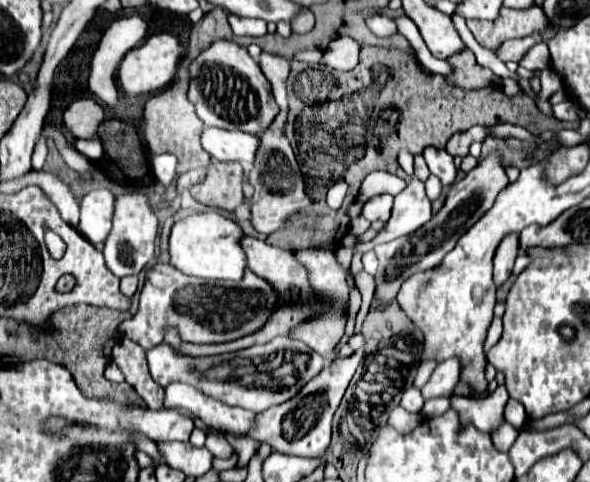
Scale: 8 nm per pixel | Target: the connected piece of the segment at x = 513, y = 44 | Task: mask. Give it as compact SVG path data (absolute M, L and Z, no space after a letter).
M539 34L521 38L521 40L507 40L507 42L499 48L499 54L497 54L497 56L499 56L503 62L507 62L507 60L521 62L521 58L523 58L535 44L539 44L539 42L543 42L543 38L541 38Z

